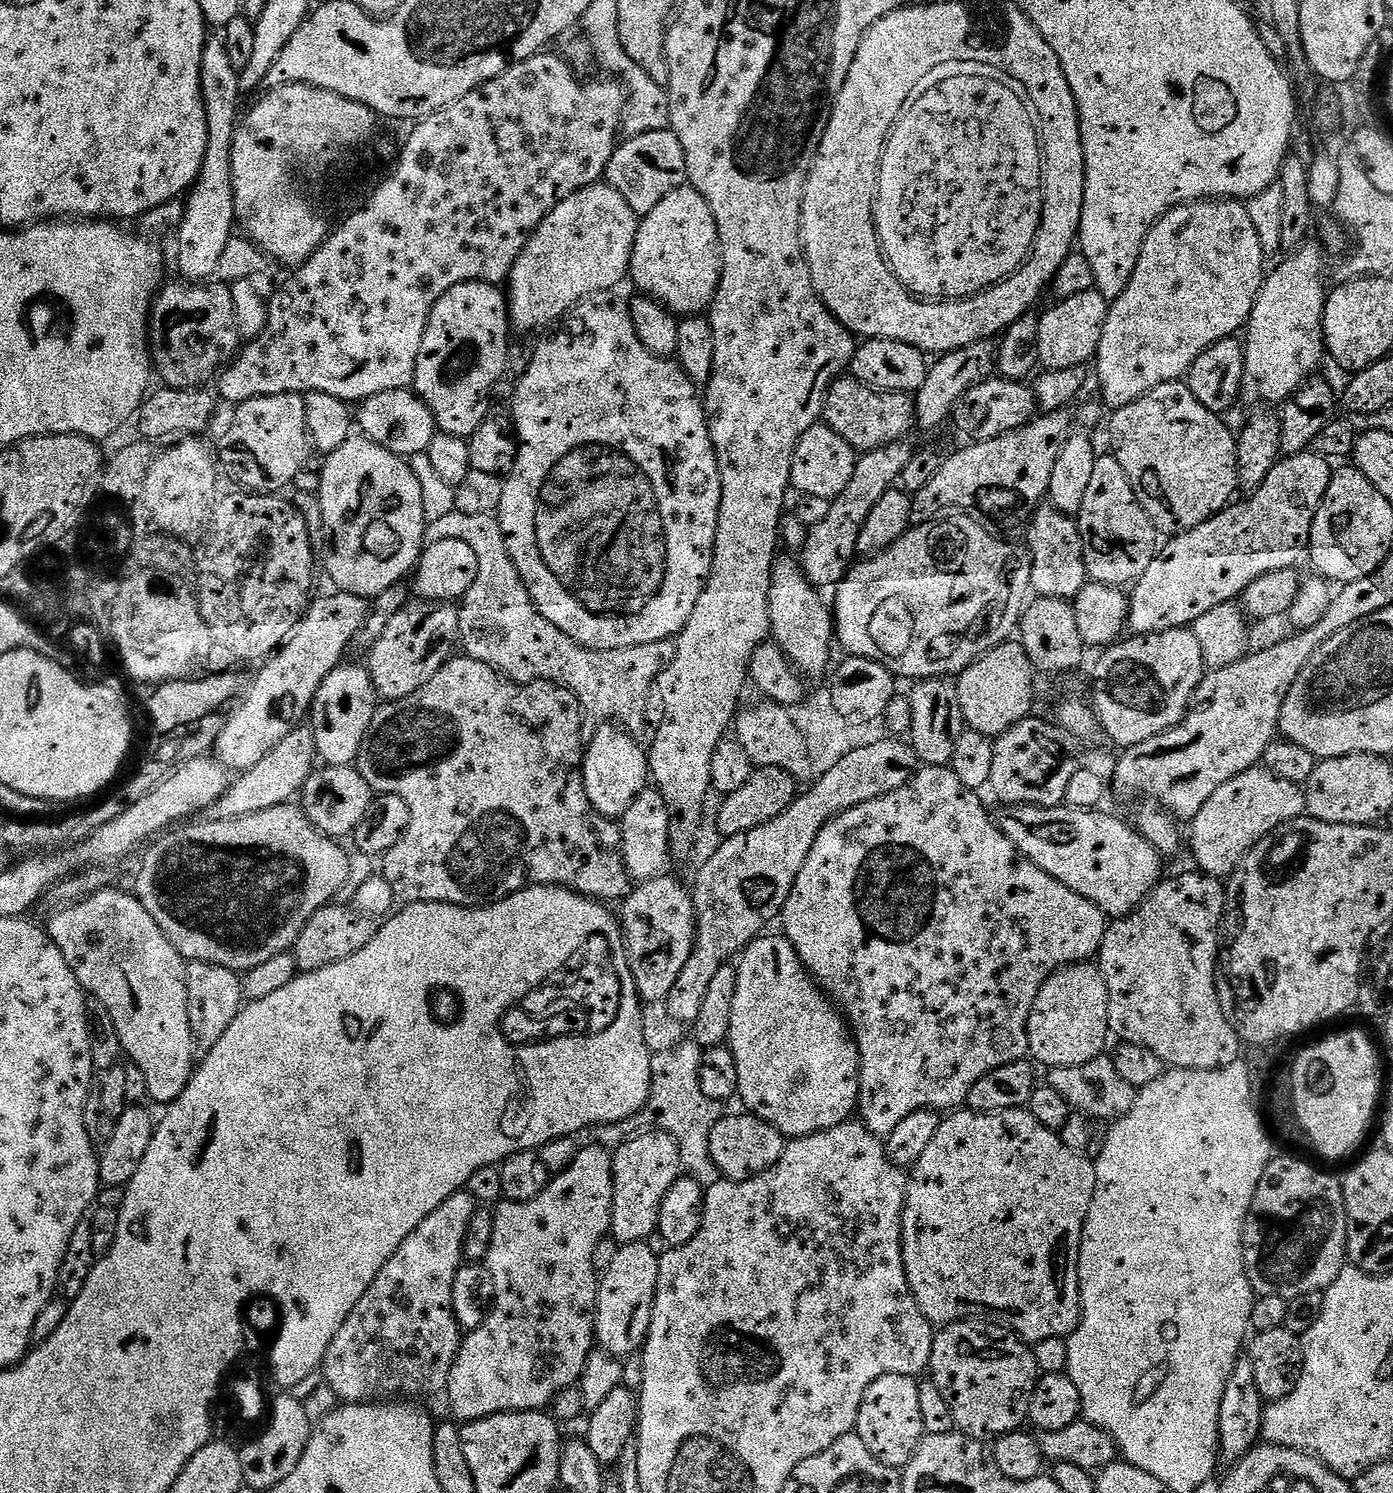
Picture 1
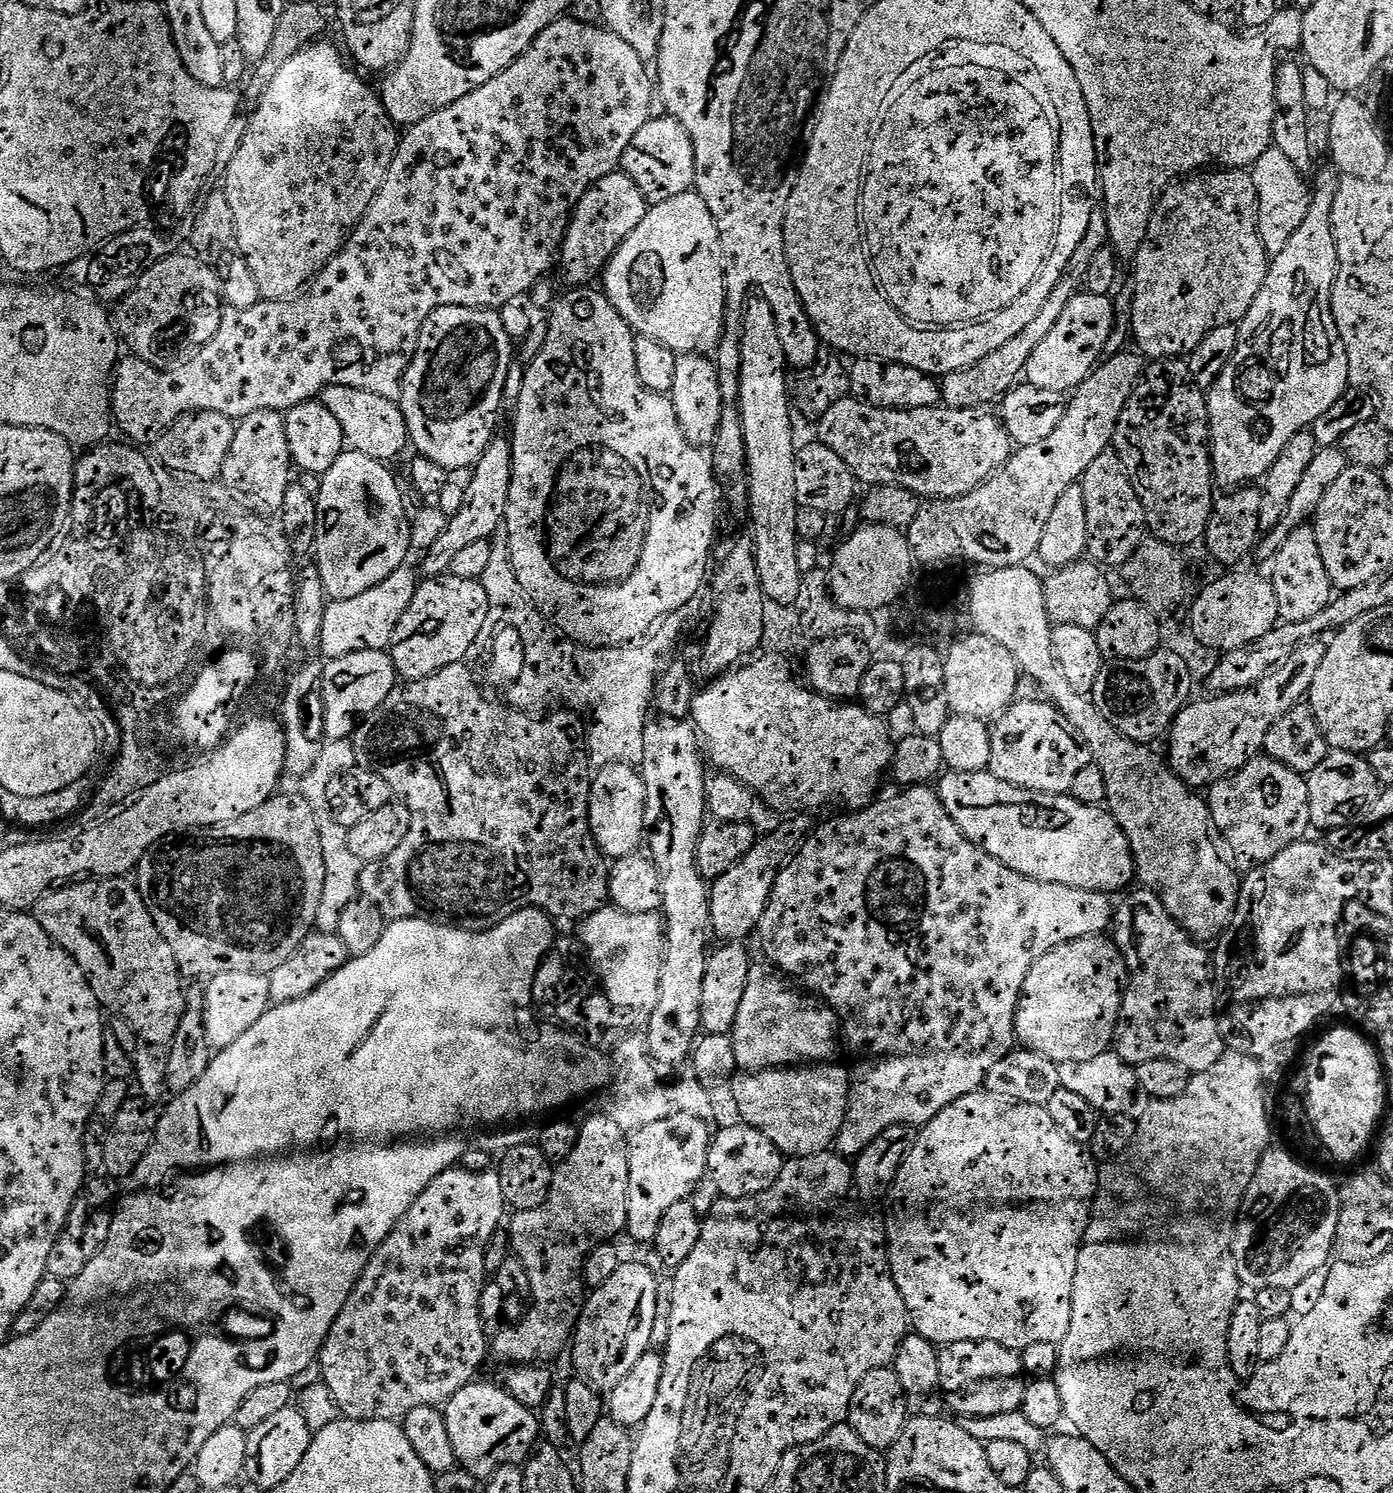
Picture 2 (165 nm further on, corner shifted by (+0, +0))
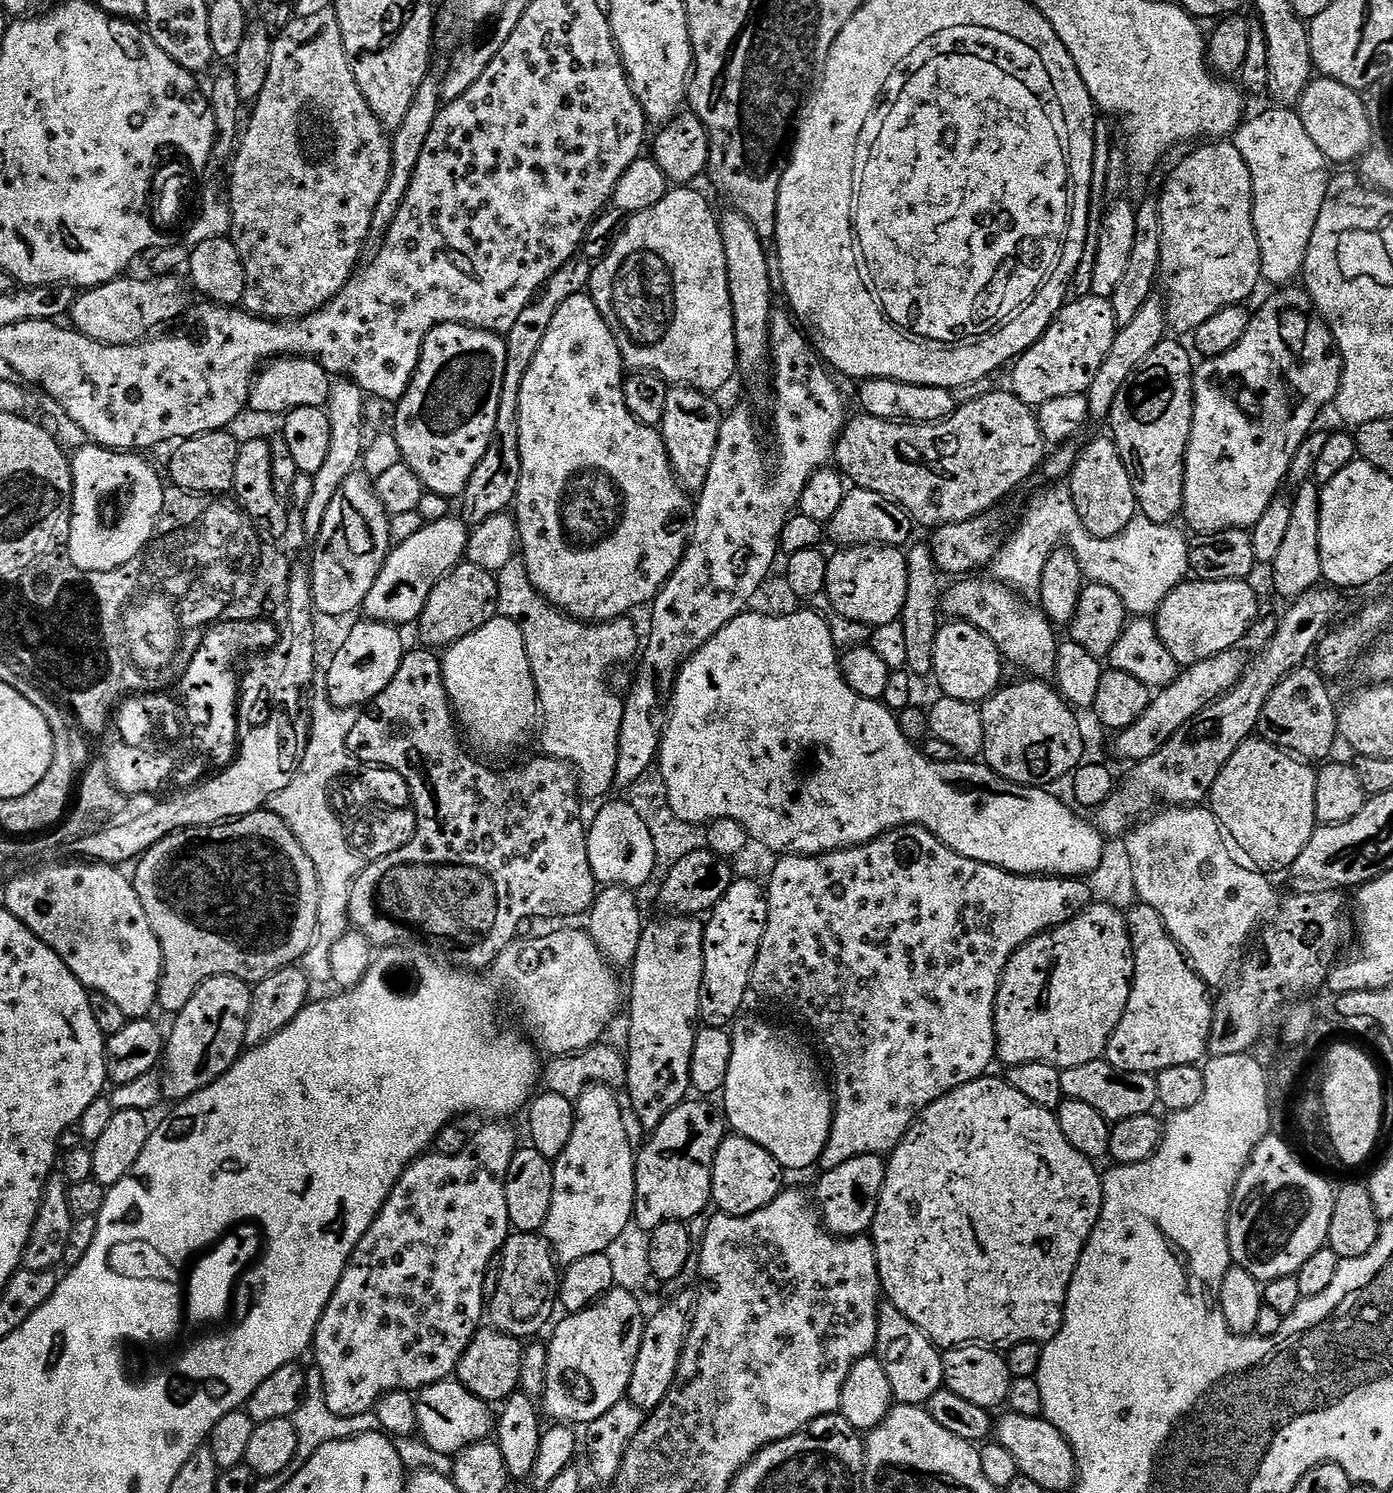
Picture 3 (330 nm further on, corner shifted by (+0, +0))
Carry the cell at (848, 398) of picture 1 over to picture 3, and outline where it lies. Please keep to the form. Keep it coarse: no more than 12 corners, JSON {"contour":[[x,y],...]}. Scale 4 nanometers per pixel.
{"contour":[[1011,391],[939,424],[853,415],[835,467],[935,530],[1039,473]]}

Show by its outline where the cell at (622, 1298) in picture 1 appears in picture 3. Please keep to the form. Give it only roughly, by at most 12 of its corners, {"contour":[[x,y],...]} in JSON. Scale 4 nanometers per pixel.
{"contour":[[613,1287],[546,1344],[542,1408],[587,1426],[627,1397],[646,1321]]}

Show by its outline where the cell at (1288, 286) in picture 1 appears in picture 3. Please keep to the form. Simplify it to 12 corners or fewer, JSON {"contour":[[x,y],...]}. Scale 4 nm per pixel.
{"contour":[[1300,286],[1192,378],[1185,520],[1251,530],[1340,388]]}

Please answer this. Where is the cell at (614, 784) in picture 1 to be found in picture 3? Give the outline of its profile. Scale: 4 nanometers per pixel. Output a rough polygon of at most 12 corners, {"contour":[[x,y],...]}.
{"contour":[[616,800],[588,828],[597,885],[651,881],[654,840],[632,804]]}

